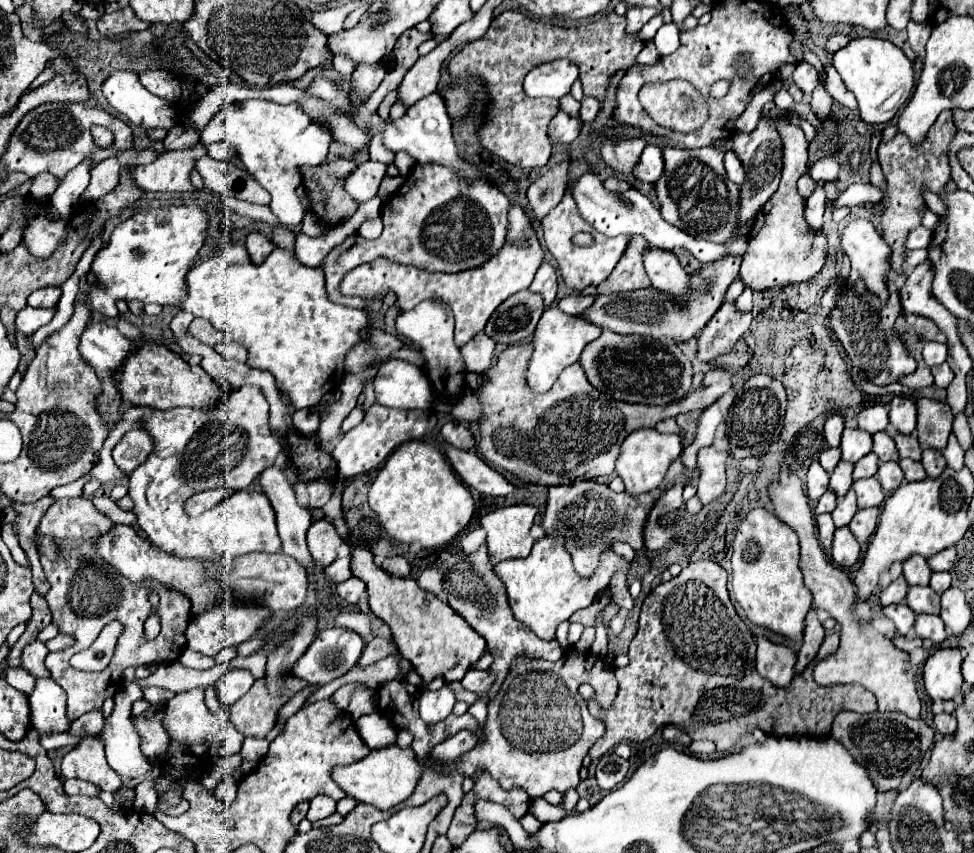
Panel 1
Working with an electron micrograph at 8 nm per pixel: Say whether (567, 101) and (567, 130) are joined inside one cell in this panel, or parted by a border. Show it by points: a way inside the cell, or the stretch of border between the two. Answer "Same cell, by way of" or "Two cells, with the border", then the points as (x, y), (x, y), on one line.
Two cells, with the border (561, 111), (566, 112), (566, 114), (569, 114), (570, 116), (576, 117), (581, 127)

